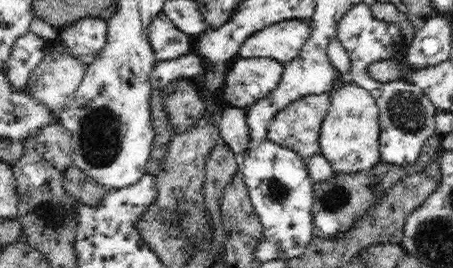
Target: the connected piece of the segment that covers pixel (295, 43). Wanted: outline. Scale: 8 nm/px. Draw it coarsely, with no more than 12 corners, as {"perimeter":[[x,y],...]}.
{"perimeter":[[311,20],[279,21],[249,36],[238,57],[285,67],[300,56]]}

